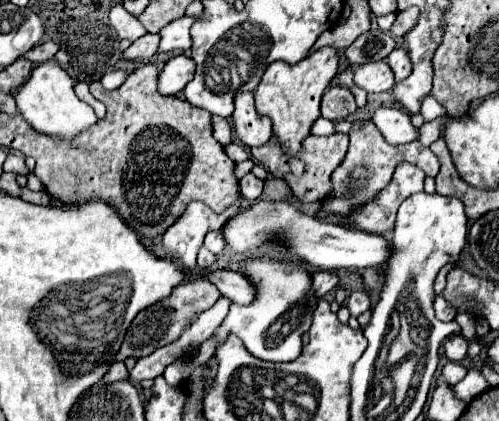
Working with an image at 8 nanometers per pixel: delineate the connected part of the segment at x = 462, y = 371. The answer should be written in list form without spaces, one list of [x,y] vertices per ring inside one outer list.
[[[448,362],[442,369],[442,376],[451,385],[462,380],[467,374],[467,369],[457,362]]]

